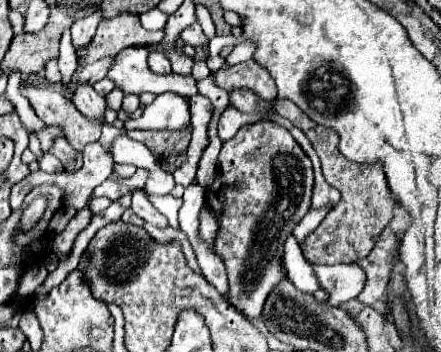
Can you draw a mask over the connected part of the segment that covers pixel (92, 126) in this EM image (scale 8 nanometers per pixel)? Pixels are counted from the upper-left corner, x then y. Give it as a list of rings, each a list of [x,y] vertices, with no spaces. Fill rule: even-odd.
[[[20,87],[20,93],[30,101],[32,109],[46,125],[62,127],[68,143],[76,151],[82,151],[84,145],[100,139],[104,123],[84,117],[72,103],[50,87]]]

